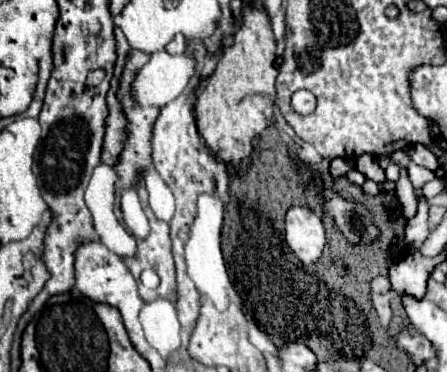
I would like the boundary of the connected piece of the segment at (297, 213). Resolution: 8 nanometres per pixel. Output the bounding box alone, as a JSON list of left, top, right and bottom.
[286,208,324,264]

